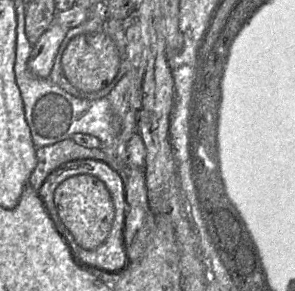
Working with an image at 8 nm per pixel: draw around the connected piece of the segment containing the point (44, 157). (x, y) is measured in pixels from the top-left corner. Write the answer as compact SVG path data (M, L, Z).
M67 138L52 145L36 150L37 164L30 177L29 184L38 191L45 179L54 170L67 162L78 159L96 159L106 162L109 155L103 147L87 148Z

